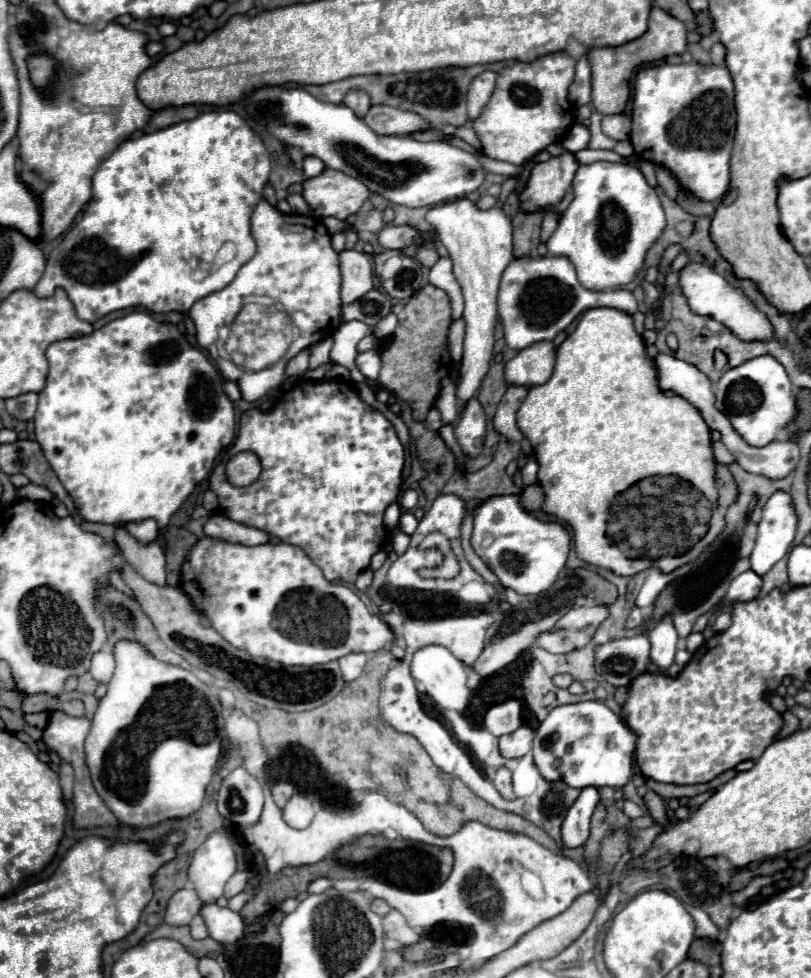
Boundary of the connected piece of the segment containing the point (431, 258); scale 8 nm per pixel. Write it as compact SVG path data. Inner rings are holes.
M420 245L420 247L418 247L418 253L416 253L416 259L418 259L422 265L432 267L432 265L440 259L440 255L438 255L432 247L428 247L428 245Z

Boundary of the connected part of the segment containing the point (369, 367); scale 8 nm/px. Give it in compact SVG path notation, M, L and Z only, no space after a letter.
M364 351L364 353L358 353L356 357L356 367L370 379L370 381L376 381L378 377L378 371L380 371L380 353L378 351Z

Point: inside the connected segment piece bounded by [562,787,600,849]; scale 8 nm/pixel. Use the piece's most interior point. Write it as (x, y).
(576, 827)

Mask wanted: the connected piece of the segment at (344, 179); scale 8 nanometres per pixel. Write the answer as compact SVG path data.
M324 169L318 177L312 177L312 179L304 181L302 197L314 209L316 217L348 219L350 215L354 215L364 205L364 201L370 197L370 191L362 181L356 181L354 177L348 177L348 175L344 175L340 171L334 171L334 169Z

